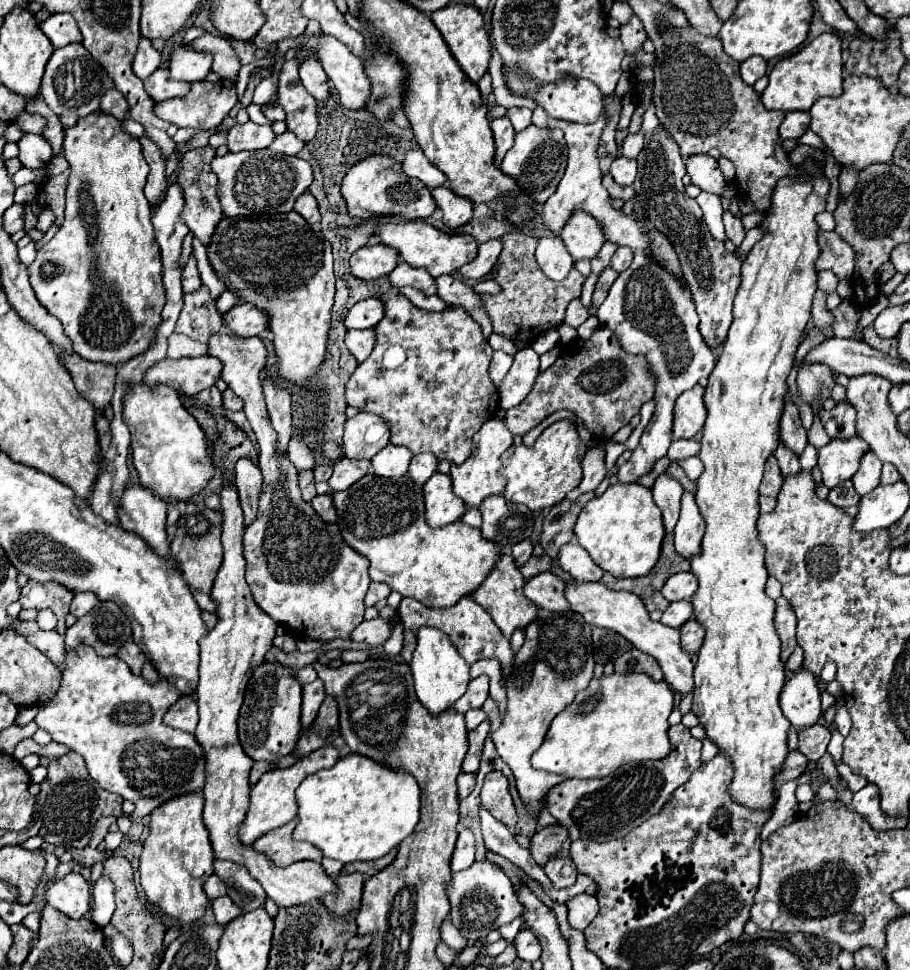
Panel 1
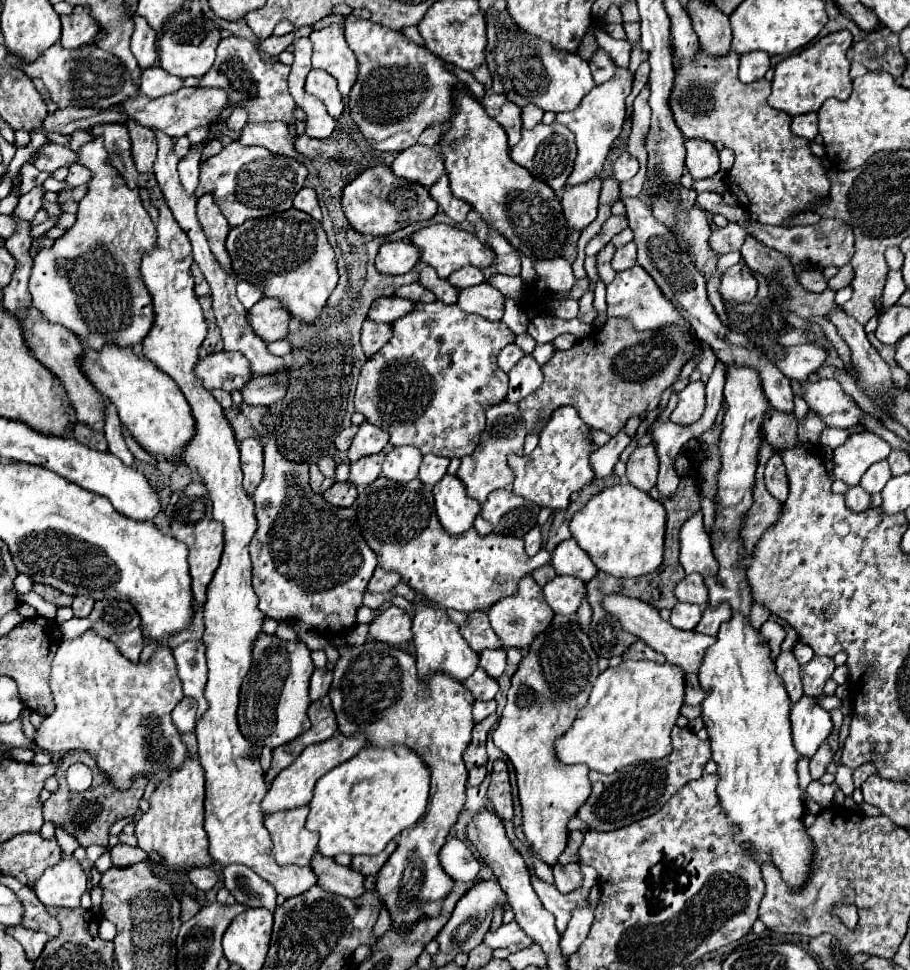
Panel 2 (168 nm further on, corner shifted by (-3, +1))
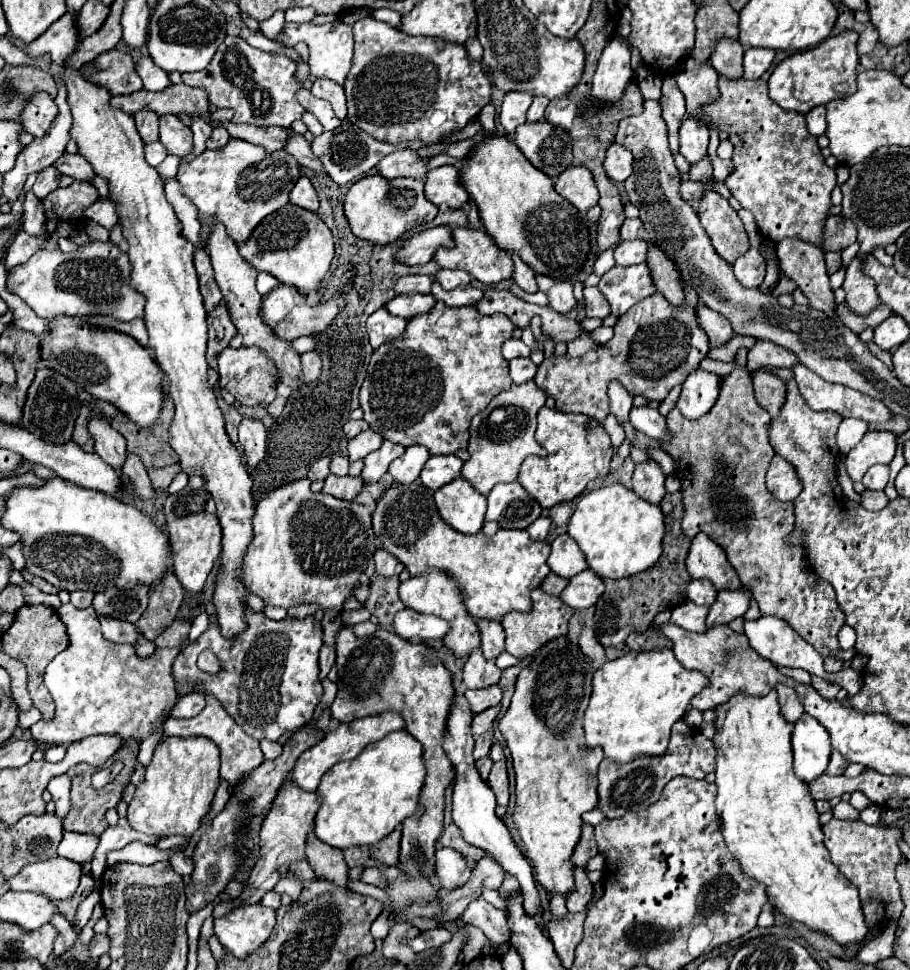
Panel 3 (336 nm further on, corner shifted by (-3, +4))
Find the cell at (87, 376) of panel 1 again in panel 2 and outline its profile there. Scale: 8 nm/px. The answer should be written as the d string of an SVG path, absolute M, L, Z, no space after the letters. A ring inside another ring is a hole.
M106 401L104 433L106 433L106 441L108 441L108 451L112 455L116 455L124 465L132 467L134 465L134 455L128 451L128 447L124 443L124 435L122 435L122 427L120 427L120 419L118 419L116 407L112 403L108 403L108 401Z

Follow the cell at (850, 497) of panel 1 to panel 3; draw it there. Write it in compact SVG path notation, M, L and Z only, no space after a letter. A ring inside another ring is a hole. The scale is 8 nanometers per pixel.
M864 490L860 494L860 504L866 508L866 510L882 510L886 504L888 504L888 498L884 492L876 492L876 490Z

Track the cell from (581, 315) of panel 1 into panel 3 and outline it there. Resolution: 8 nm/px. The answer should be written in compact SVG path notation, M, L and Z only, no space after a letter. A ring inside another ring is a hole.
M584 288L584 300L586 300L586 316L590 318L606 318L610 314L606 298L600 294L600 290L594 288Z

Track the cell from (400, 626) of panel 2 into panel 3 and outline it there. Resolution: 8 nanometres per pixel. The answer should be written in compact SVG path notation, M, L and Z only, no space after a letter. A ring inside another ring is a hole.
M404 608L394 616L392 628L404 640L438 640L448 632L448 622L438 616L426 616Z

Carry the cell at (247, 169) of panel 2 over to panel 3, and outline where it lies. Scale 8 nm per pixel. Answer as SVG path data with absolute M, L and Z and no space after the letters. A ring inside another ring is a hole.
M232 138L224 148L206 150L190 164L182 164L176 178L182 182L184 194L198 206L204 240L210 232L208 224L214 218L226 226L234 242L244 242L262 218L288 204L290 190L300 178L300 168L284 150L266 152L262 146Z

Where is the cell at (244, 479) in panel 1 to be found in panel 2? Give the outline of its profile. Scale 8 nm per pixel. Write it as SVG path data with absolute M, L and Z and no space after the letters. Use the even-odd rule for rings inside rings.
M246 437L240 441L242 455L242 471L244 471L244 489L248 495L254 493L258 481L262 479L262 443L256 437Z

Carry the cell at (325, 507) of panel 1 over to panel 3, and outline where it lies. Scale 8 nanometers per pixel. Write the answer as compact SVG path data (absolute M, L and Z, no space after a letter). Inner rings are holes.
M330 474L326 480L324 480L324 488L322 492L324 494L330 494L334 498L340 498L340 500L354 500L356 494L362 490L362 480L360 478L350 478L350 476L334 476Z

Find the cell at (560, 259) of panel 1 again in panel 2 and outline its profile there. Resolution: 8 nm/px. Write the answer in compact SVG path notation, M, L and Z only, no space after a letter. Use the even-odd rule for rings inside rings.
M556 257L552 261L534 261L534 269L544 281L546 289L552 293L568 293L574 285L572 265L564 257Z

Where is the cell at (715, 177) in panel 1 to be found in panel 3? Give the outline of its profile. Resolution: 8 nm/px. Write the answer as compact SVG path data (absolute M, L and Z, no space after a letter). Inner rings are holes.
M684 118L680 126L680 154L696 164L708 156L708 138L710 130L704 122L692 122L692 118Z

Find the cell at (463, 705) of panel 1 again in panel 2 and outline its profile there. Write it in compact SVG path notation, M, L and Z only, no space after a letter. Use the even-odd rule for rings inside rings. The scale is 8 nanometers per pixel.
M478 667L466 681L464 685L468 687L468 691L472 693L474 699L480 699L480 701L490 701L494 699L496 691L498 691L498 681L492 679L482 667Z

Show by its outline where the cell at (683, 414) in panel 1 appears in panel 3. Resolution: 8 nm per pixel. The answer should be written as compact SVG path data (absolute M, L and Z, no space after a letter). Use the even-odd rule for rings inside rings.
M698 368L682 384L682 394L676 408L686 418L700 418L714 406L718 390L718 376Z

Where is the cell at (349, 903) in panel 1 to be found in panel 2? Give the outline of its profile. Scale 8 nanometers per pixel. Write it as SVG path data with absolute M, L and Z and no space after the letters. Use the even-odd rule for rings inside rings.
M316 853L310 863L312 871L316 873L318 881L324 891L344 895L344 897L360 897L364 893L364 875L352 871L350 867L338 865L334 859L324 857L322 853Z

